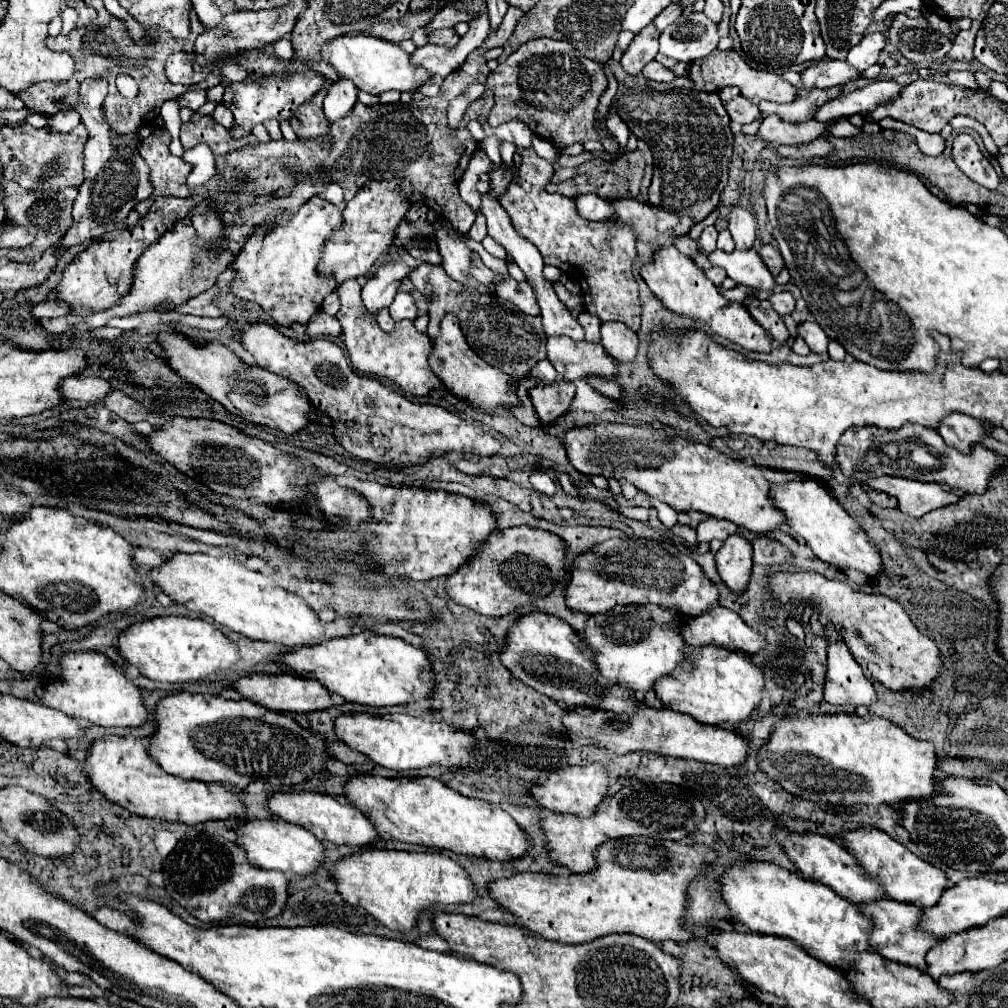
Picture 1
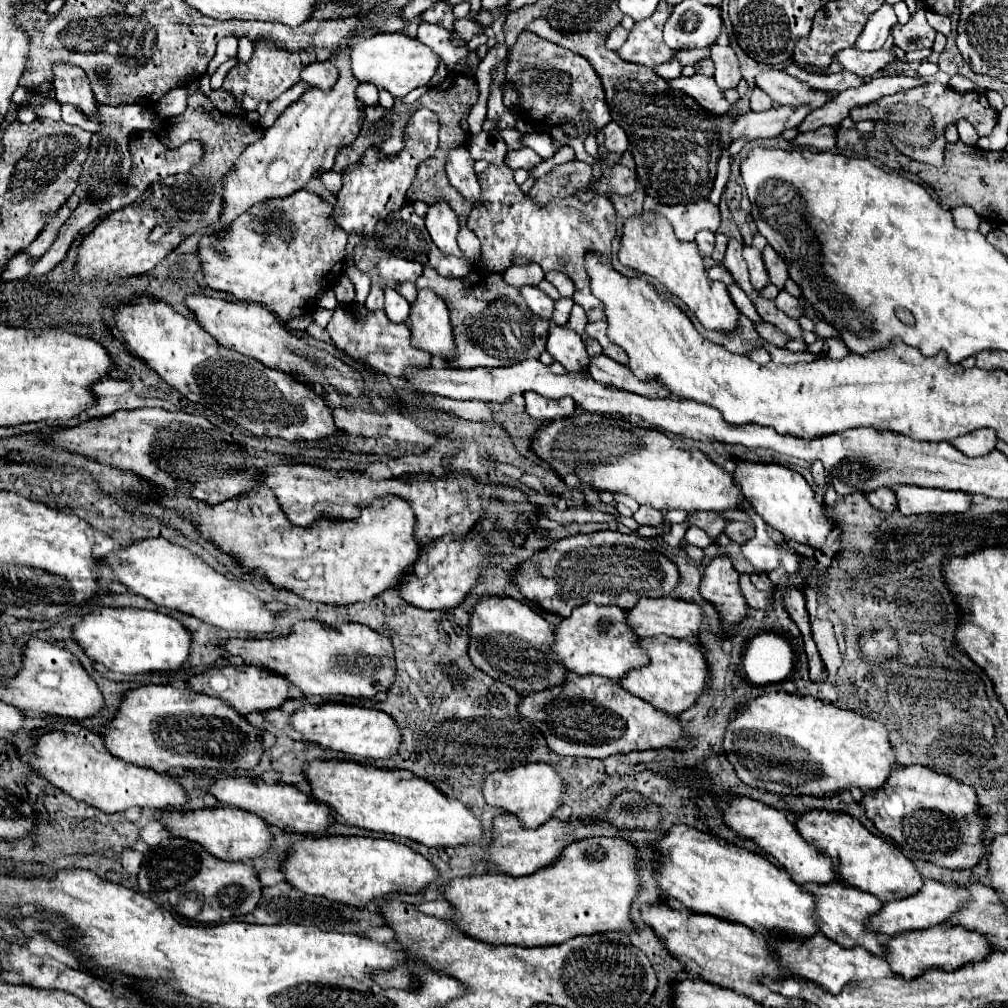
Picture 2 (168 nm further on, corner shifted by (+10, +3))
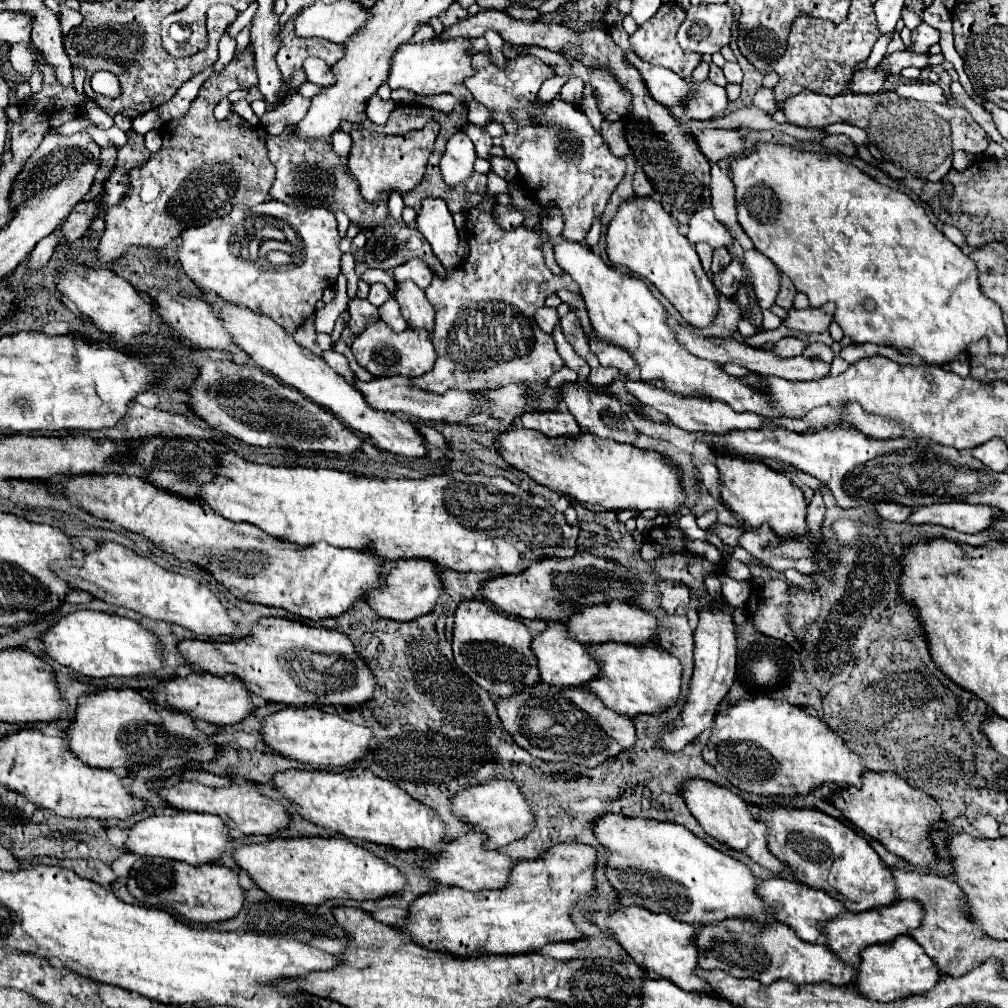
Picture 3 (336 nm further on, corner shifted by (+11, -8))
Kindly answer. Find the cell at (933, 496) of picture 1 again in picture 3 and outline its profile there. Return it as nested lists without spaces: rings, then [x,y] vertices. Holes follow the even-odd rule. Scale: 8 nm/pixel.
[[[947,502],[947,504],[931,504],[915,508],[909,516],[909,524],[939,524],[947,528],[955,528],[965,534],[975,534],[995,520],[995,510],[985,506],[973,506],[965,502]]]

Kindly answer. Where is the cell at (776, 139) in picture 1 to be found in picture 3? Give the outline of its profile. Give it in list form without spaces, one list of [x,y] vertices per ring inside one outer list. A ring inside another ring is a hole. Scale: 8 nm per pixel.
[[[915,82],[915,84],[901,84],[893,90],[897,96],[917,102],[945,102],[943,90],[933,82]]]

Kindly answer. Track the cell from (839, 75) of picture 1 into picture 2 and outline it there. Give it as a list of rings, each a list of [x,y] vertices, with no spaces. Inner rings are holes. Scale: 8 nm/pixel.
[[[842,49],[840,53],[834,55],[836,61],[844,65],[846,71],[852,71],[860,77],[870,77],[876,71],[888,67],[896,55],[892,49],[880,49],[880,51],[860,51],[860,49]]]

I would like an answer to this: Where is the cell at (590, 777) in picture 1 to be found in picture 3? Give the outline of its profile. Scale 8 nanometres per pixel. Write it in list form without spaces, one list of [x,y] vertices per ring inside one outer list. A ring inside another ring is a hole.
[[[489,780],[485,784],[463,790],[453,798],[453,812],[487,832],[489,848],[501,848],[509,842],[521,840],[535,826],[535,812],[531,810],[527,796],[521,792],[515,780]]]

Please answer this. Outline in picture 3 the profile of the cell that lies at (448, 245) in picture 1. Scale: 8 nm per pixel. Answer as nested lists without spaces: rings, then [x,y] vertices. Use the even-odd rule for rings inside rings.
[[[441,198],[425,200],[417,216],[417,228],[421,230],[425,240],[431,244],[435,256],[441,260],[441,264],[447,270],[453,270],[459,266],[459,260],[455,256],[459,238],[453,226],[453,216],[447,210],[445,200]]]

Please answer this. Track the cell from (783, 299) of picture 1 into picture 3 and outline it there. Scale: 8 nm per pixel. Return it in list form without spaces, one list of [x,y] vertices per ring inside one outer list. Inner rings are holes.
[[[825,304],[821,308],[805,308],[805,310],[789,308],[787,318],[783,320],[783,326],[805,334],[825,332],[833,320],[833,310],[835,310],[835,304]]]

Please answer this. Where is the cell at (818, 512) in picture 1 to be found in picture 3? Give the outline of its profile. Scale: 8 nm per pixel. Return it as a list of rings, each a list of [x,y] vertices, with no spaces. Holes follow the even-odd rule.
[[[717,456],[717,468],[721,474],[721,496],[723,502],[729,506],[731,512],[739,514],[743,522],[757,528],[761,524],[767,524],[777,536],[785,534],[797,534],[805,536],[809,532],[807,528],[807,502],[801,492],[787,476],[767,468],[763,462],[749,462],[741,458],[731,456]]]

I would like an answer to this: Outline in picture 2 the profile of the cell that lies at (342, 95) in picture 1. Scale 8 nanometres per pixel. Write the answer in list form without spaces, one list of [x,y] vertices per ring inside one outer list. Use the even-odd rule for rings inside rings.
[[[330,61],[306,65],[306,69],[302,69],[300,79],[308,81],[312,87],[330,89],[336,83],[336,79],[338,79],[338,69]]]

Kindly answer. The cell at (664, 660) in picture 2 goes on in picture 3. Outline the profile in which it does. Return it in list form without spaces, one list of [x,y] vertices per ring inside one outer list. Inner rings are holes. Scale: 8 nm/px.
[[[589,644],[587,646],[593,656],[597,656],[601,664],[601,678],[593,680],[591,684],[585,684],[589,690],[593,690],[605,706],[613,708],[615,712],[621,712],[623,716],[635,718],[639,714],[661,714],[667,708],[675,706],[679,700],[681,690],[681,678],[683,678],[683,666],[681,662],[661,650],[655,644],[641,644],[641,646],[627,646],[627,644]]]

